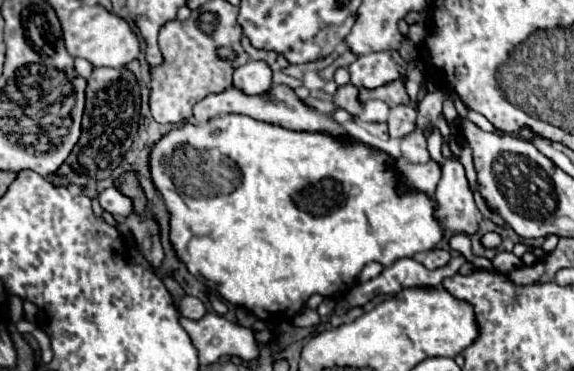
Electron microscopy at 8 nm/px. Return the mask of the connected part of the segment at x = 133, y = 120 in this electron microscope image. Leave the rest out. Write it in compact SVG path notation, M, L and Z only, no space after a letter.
M93 67L91 77L87 79L85 89L85 111L81 119L81 137L65 163L55 171L51 183L55 187L93 187L97 181L107 179L113 169L121 163L123 153L133 143L137 135L139 121L139 85L135 75L127 67L109 69L109 67Z

